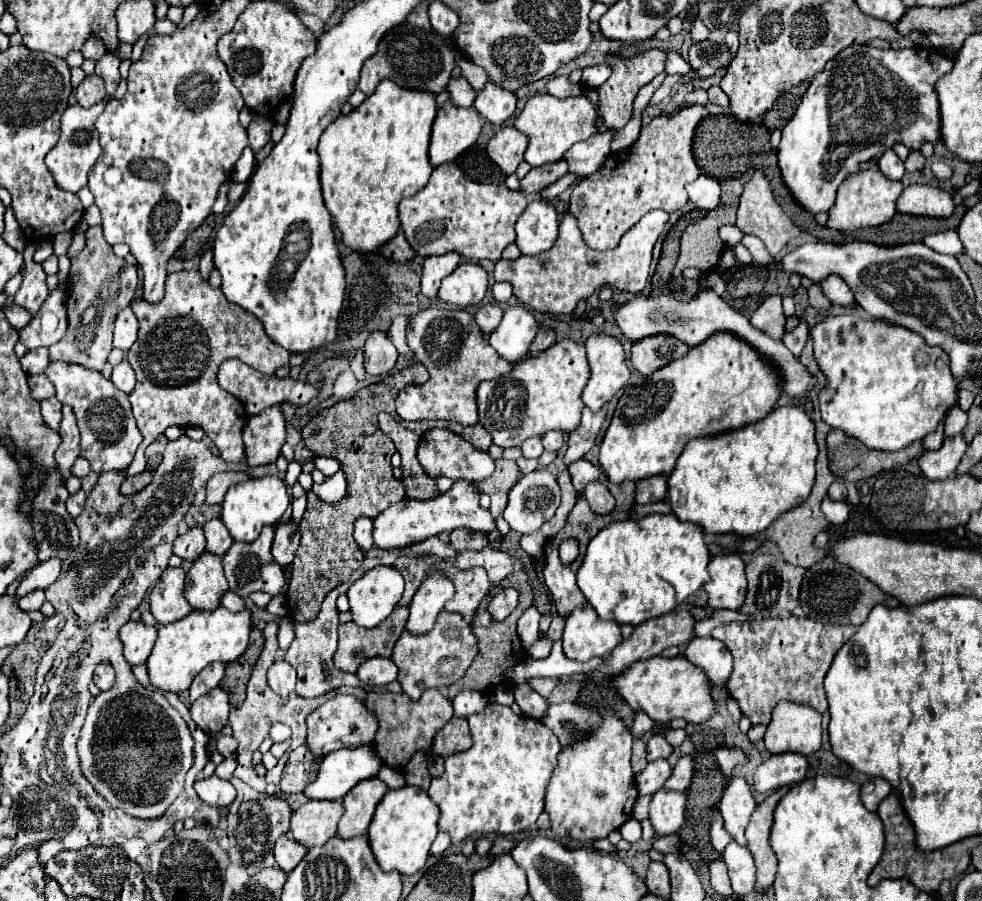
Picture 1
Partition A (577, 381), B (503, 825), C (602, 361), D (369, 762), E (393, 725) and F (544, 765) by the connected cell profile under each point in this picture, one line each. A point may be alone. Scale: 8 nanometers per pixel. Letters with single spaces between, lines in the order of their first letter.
A
B F
C
D
E

